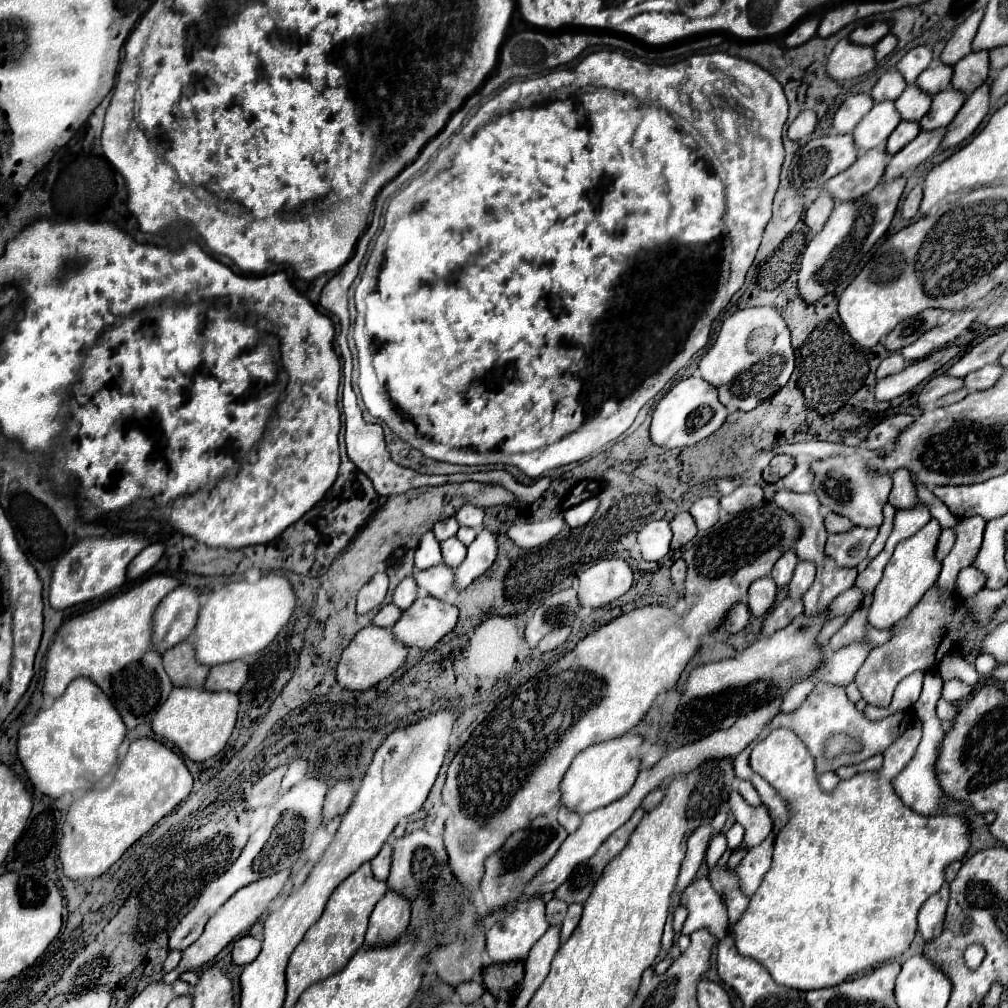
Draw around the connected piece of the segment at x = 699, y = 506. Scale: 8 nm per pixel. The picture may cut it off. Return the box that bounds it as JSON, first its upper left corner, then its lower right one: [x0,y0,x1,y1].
[691,498,719,530]

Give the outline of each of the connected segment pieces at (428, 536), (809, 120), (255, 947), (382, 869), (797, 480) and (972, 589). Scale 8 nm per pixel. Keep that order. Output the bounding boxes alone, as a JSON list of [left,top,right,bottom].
[[415,532,441,570],[787,110,817,140],[233,936,261,966],[371,842,393,880],[779,462,813,492],[957,566,987,598]]

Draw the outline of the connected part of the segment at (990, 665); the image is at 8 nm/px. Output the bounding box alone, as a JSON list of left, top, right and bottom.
[975,654,1001,686]

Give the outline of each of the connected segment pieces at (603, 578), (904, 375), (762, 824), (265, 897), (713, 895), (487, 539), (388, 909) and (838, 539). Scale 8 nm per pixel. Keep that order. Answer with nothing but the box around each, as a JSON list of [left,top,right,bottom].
[[579,560,633,608],[875,346,957,402],[729,792,773,848],[160,872,289,983],[681,878,727,940],[455,530,499,590],[365,890,411,946],[825,526,877,568]]

